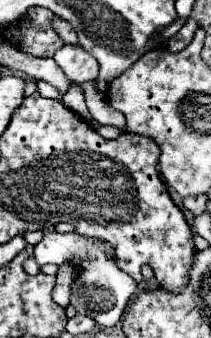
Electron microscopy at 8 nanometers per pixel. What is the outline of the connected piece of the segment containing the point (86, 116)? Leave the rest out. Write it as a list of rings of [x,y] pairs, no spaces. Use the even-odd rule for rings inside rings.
[[[74,84],[63,96],[63,104],[67,104],[67,108],[71,108],[75,114],[79,114],[85,122],[91,120],[91,114],[87,108],[84,94],[81,88]]]

